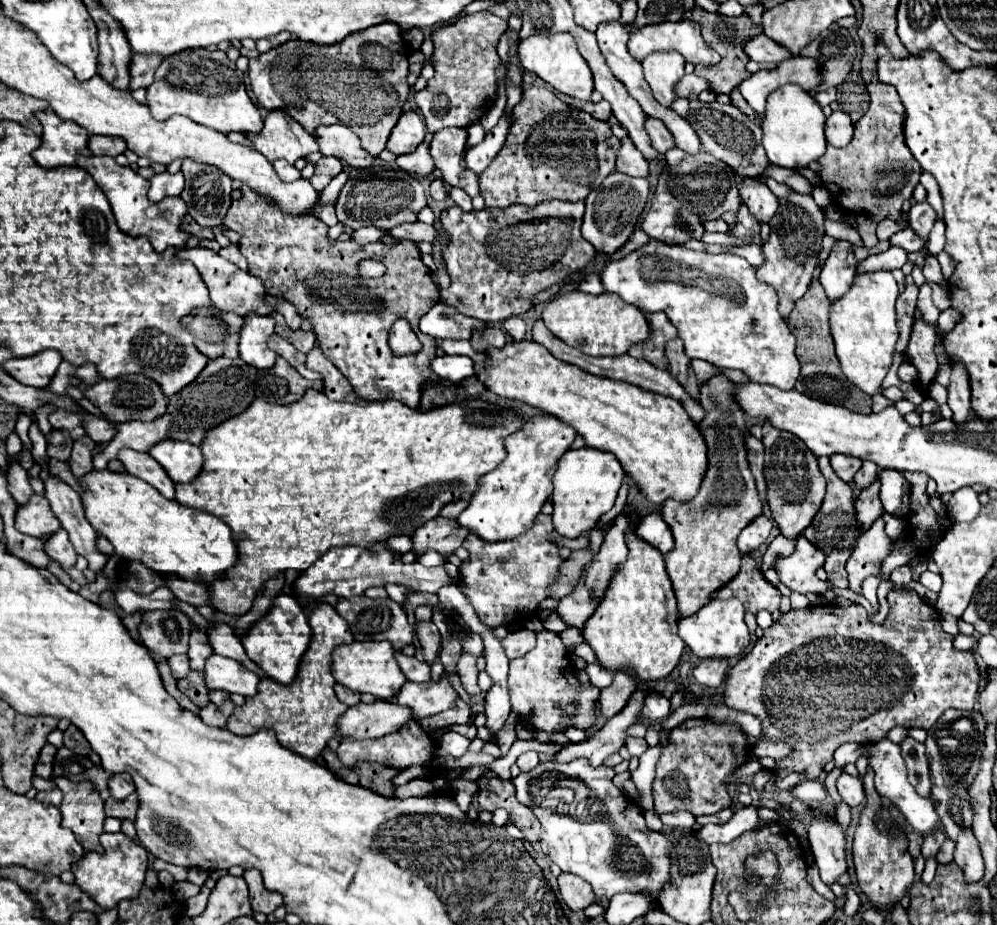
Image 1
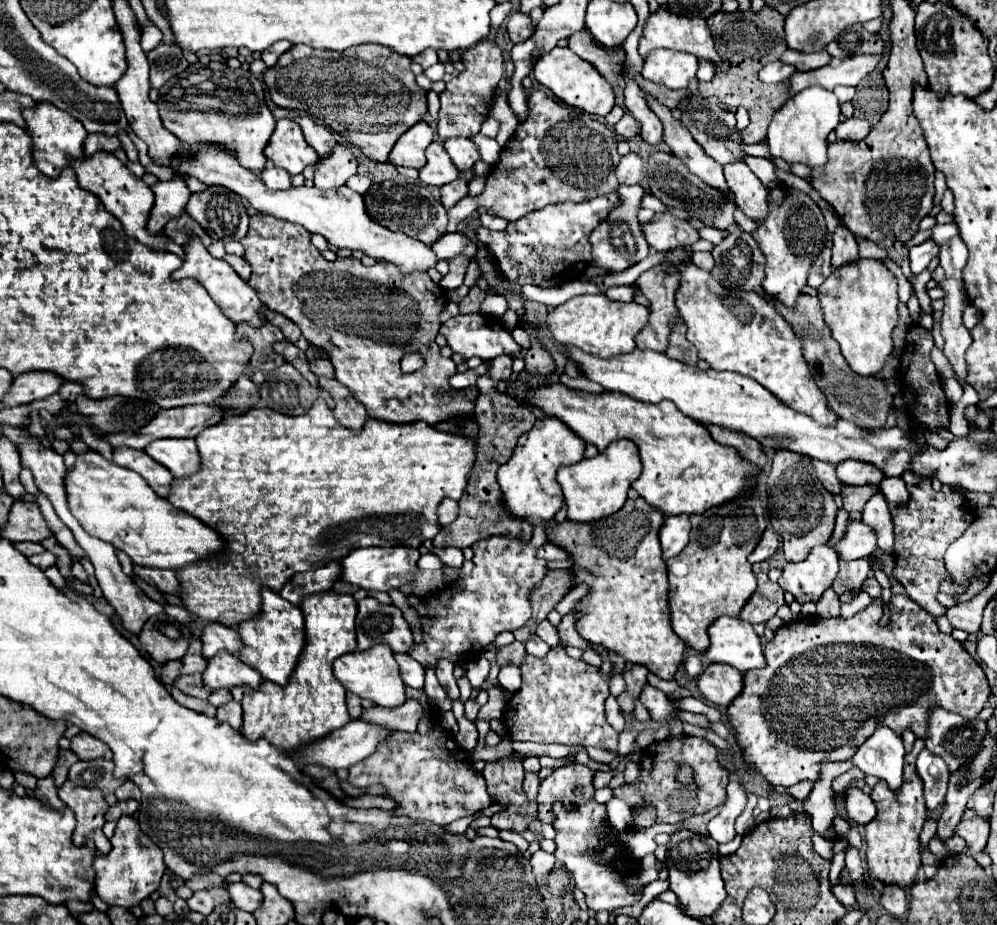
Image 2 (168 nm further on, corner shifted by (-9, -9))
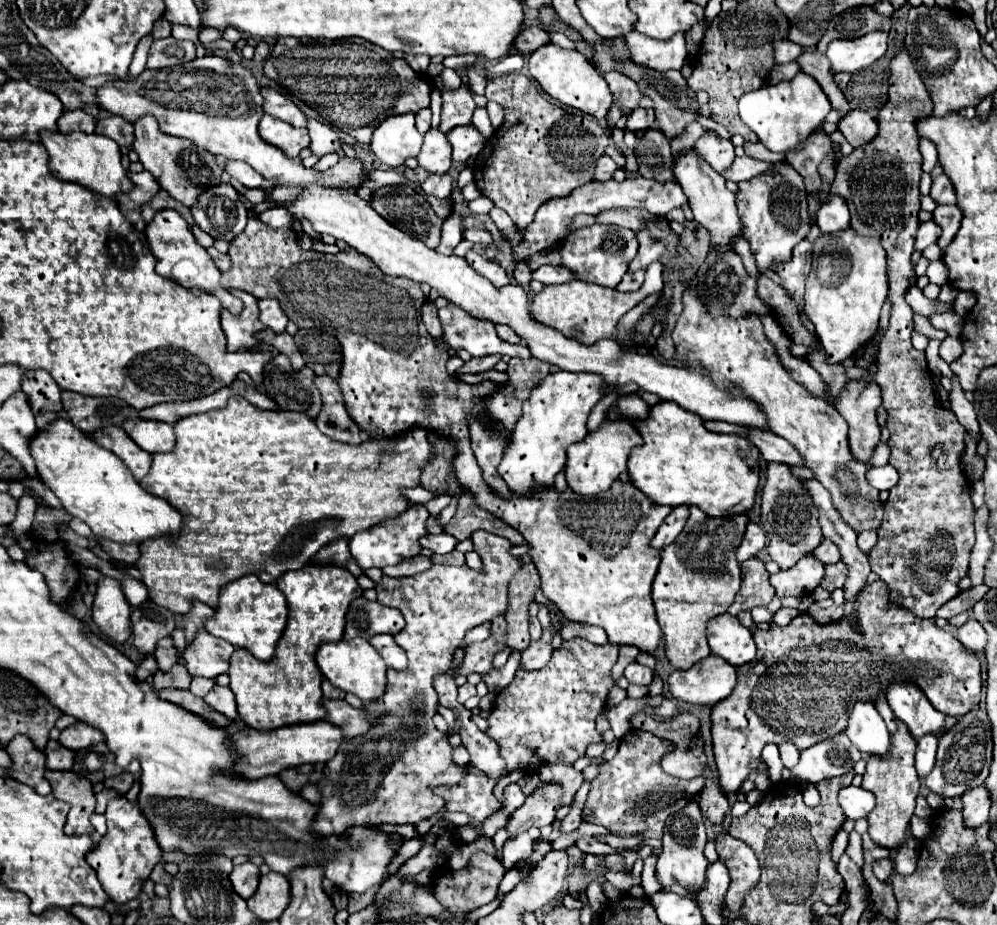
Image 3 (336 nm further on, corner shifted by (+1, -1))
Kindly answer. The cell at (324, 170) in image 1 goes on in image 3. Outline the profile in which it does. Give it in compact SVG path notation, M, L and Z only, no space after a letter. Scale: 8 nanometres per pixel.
M308 118L308 122L310 122L308 132L310 132L310 138L312 138L310 150L312 150L314 156L322 158L330 152L340 152L342 150L342 144L338 144L336 132L328 124L322 124L322 122L312 120L312 118Z

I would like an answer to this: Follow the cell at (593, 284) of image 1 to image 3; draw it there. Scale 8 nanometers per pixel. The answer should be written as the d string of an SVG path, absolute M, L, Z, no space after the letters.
M638 270L634 274L626 274L620 280L620 284L616 286L616 290L620 290L620 292L636 292L642 286L642 280L644 280L644 270Z

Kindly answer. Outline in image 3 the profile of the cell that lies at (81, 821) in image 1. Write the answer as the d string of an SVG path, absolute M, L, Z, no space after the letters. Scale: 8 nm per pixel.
M46 770L46 780L52 786L54 798L68 802L70 812L68 812L68 822L64 826L66 834L94 834L94 828L90 824L90 814L94 812L96 806L96 796L92 792L90 780L70 772L70 770L60 770L52 772Z

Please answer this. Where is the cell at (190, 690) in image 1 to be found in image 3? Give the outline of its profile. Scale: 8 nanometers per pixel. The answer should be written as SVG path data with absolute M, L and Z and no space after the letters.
M176 664L168 672L154 674L154 688L156 690L162 690L162 688L182 688L182 690L186 690L186 688L190 688L190 682L192 682L192 676L188 674L184 664Z

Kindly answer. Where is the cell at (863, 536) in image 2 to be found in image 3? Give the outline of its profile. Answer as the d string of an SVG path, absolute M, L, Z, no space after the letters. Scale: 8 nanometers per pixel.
M824 538L824 540L820 542L820 546L814 548L814 556L816 556L820 562L824 562L824 564L834 564L834 562L840 560L840 550L838 550L838 546L836 546L834 542L830 542L828 538Z

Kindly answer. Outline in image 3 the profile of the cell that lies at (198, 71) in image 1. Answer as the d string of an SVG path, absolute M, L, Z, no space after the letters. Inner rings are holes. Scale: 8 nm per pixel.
M202 56L170 68L144 70L132 84L104 84L98 90L98 102L102 102L104 110L122 116L128 122L134 122L142 114L152 114L156 116L162 132L176 138L188 138L194 142L194 146L214 156L248 162L264 178L278 180L280 186L324 184L344 188L344 182L350 186L360 186L366 180L366 172L358 160L344 156L326 172L316 172L312 168L304 168L300 158L290 160L278 148L266 144L258 136L258 122L264 116L260 84L246 66L222 56ZM210 74L236 74L236 84L226 78L212 80Z

